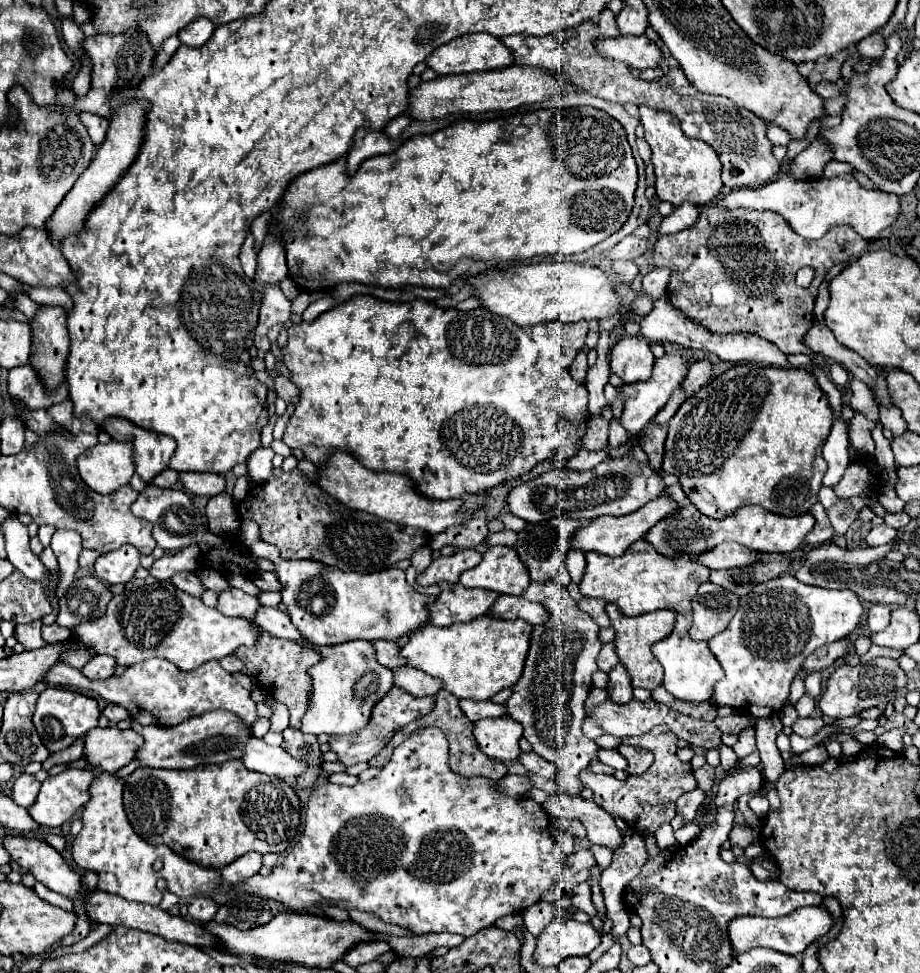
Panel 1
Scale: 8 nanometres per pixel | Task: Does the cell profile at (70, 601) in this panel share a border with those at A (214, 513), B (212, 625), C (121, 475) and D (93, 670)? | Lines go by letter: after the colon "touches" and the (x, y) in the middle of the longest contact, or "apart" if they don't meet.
A: apart
B: touches (97, 617)
C: apart
D: apart

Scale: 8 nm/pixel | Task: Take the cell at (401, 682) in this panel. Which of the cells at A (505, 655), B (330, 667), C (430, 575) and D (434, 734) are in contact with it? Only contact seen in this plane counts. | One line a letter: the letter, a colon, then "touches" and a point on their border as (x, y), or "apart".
A: touches (426, 673)
B: touches (392, 677)
C: apart
D: apart

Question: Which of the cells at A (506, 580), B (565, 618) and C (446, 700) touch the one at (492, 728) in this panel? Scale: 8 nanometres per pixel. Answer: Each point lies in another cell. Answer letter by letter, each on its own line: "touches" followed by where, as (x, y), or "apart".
A: apart
B: touches (517, 721)
C: touches (481, 749)

